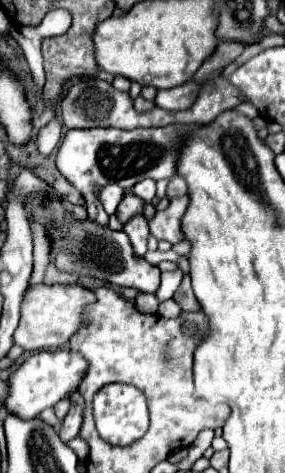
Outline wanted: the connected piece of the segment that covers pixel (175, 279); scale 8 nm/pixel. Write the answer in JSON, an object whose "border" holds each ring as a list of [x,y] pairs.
{"border":[[[174,270],[174,272],[162,272],[162,282],[160,282],[160,288],[156,290],[156,298],[160,302],[164,300],[170,300],[174,296],[174,292],[178,290],[180,282],[182,282],[182,270]]]}

